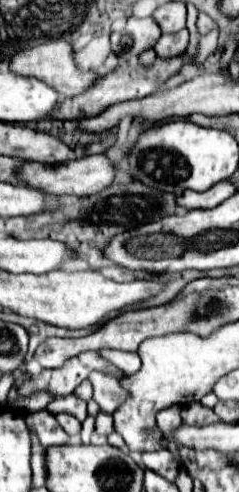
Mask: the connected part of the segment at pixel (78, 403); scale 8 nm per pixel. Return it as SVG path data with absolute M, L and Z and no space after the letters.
M71 393L71 395L65 395L65 397L61 397L61 399L57 397L53 403L47 405L47 409L53 411L53 413L61 413L61 411L71 413L71 415L75 415L79 421L85 421L85 417L87 417L87 403L85 403L83 399L79 399L79 397L75 397L73 393Z

